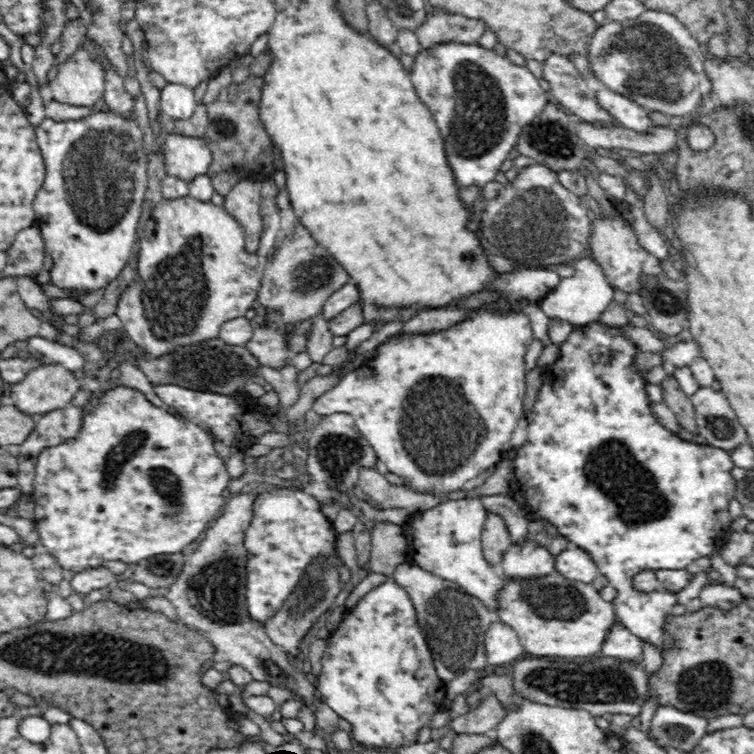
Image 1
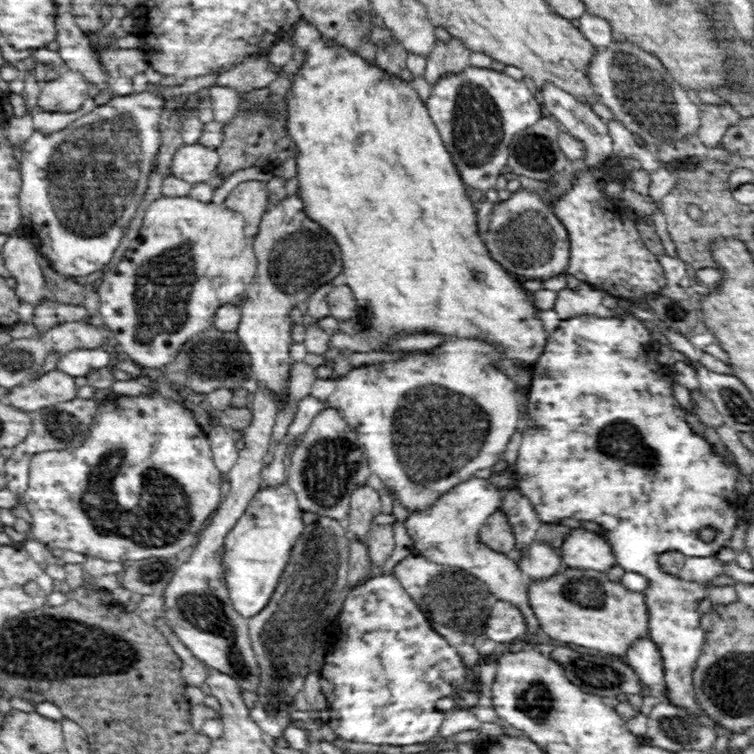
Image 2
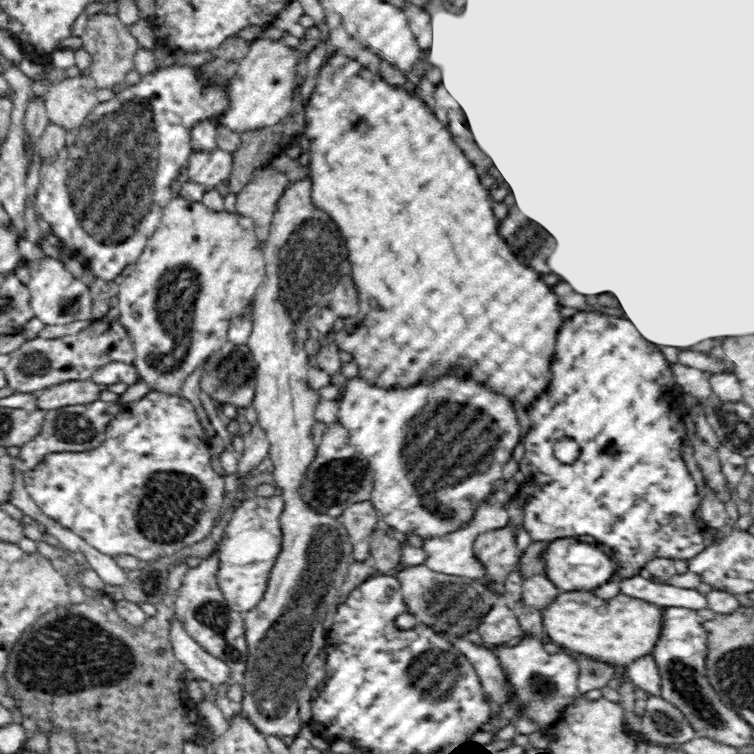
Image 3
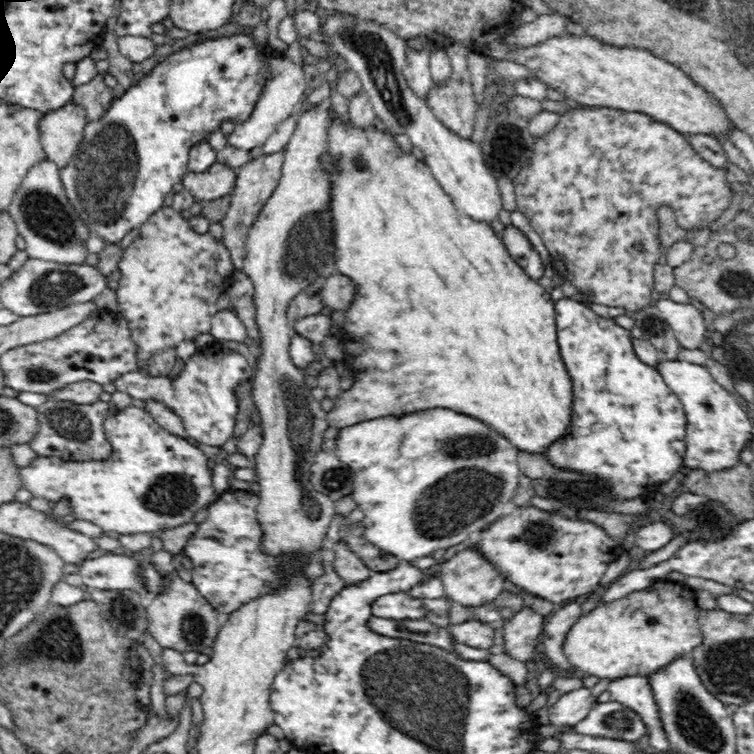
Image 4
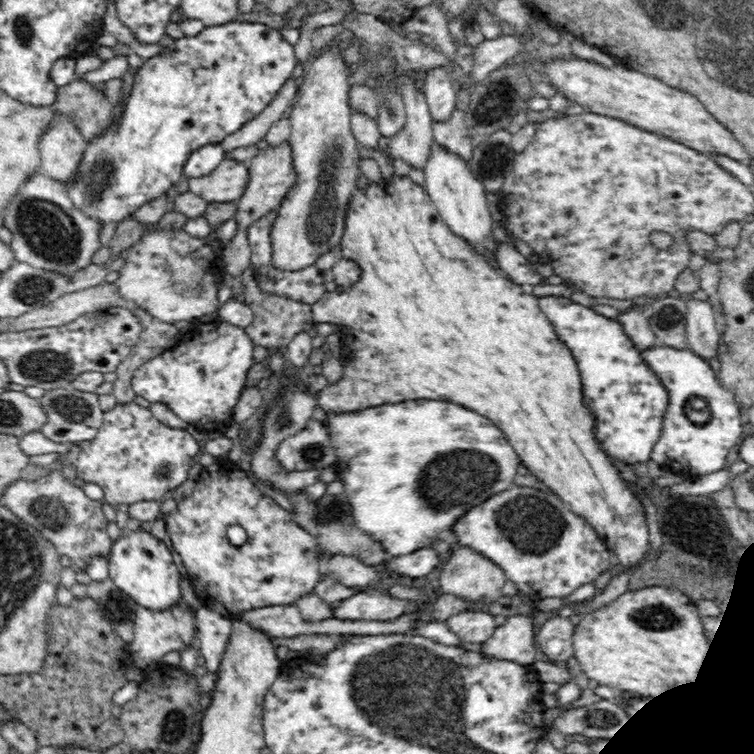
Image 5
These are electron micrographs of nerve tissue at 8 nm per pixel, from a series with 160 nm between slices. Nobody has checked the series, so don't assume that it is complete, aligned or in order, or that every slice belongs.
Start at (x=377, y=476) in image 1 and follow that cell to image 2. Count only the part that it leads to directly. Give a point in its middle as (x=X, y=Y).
(x=366, y=503)

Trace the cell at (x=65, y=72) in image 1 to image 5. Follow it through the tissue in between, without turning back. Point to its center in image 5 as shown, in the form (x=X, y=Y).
(x=61, y=150)

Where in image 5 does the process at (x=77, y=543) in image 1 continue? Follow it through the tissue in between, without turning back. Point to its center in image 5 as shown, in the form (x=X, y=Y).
(x=135, y=455)

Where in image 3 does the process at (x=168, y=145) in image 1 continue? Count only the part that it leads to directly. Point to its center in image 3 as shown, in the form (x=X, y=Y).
(x=210, y=169)

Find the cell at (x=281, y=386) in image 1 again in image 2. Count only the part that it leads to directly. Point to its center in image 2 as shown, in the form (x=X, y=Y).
(x=199, y=611)

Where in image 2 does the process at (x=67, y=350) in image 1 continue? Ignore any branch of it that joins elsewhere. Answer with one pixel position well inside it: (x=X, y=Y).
(x=77, y=363)

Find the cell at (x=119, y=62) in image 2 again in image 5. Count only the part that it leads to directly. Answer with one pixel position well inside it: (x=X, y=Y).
(x=92, y=112)

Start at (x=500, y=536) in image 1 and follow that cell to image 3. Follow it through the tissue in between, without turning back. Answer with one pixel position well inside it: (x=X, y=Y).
(x=496, y=550)

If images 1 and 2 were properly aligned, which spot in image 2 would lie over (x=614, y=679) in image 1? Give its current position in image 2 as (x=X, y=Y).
(x=638, y=672)

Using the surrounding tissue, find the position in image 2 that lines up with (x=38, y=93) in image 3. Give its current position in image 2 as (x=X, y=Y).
(x=24, y=96)

